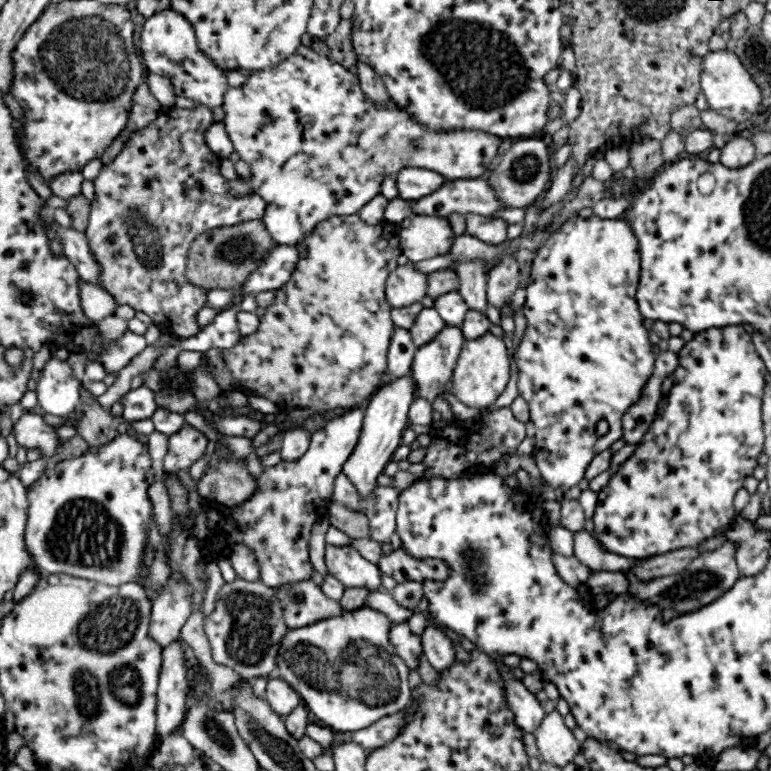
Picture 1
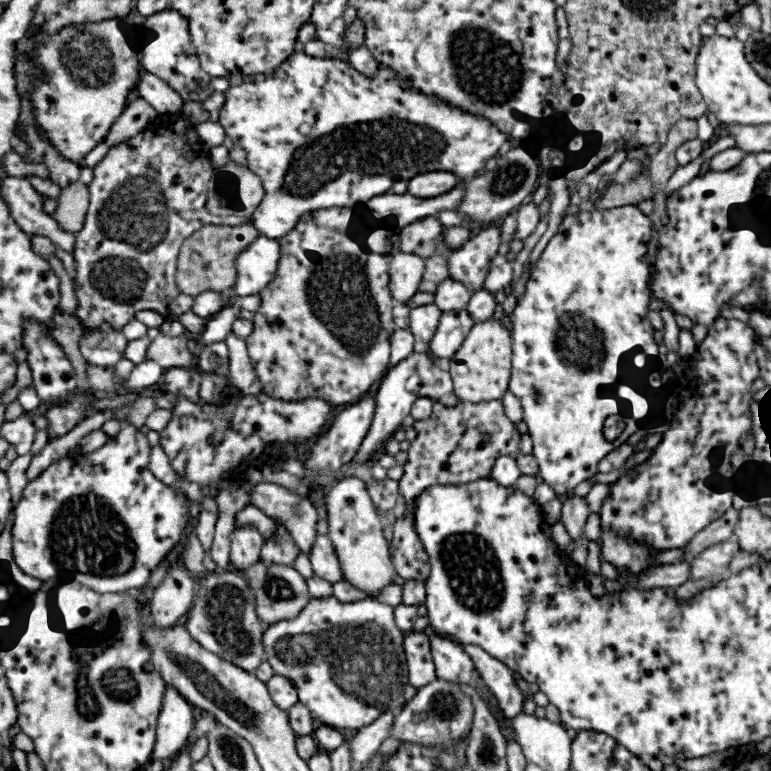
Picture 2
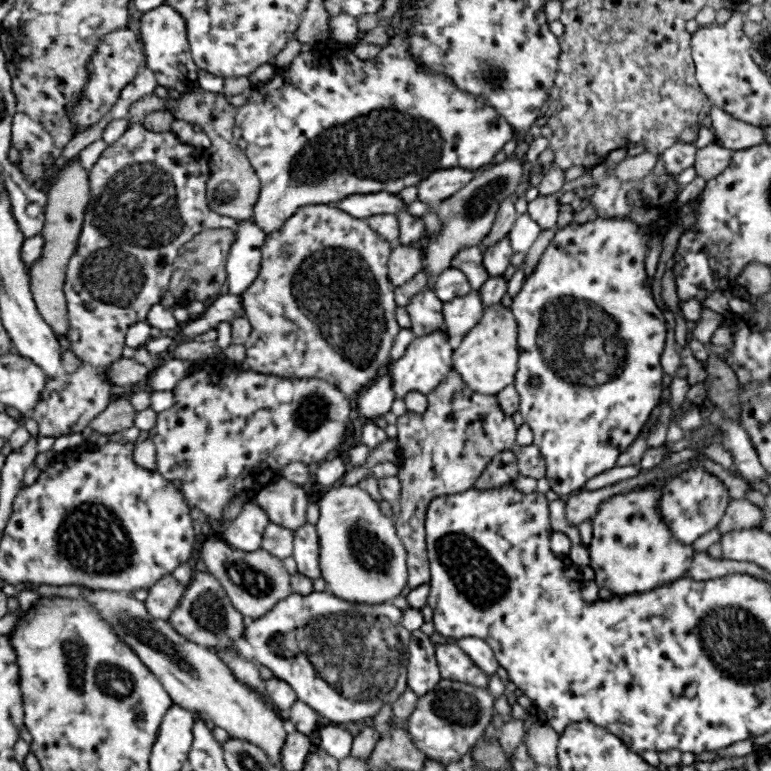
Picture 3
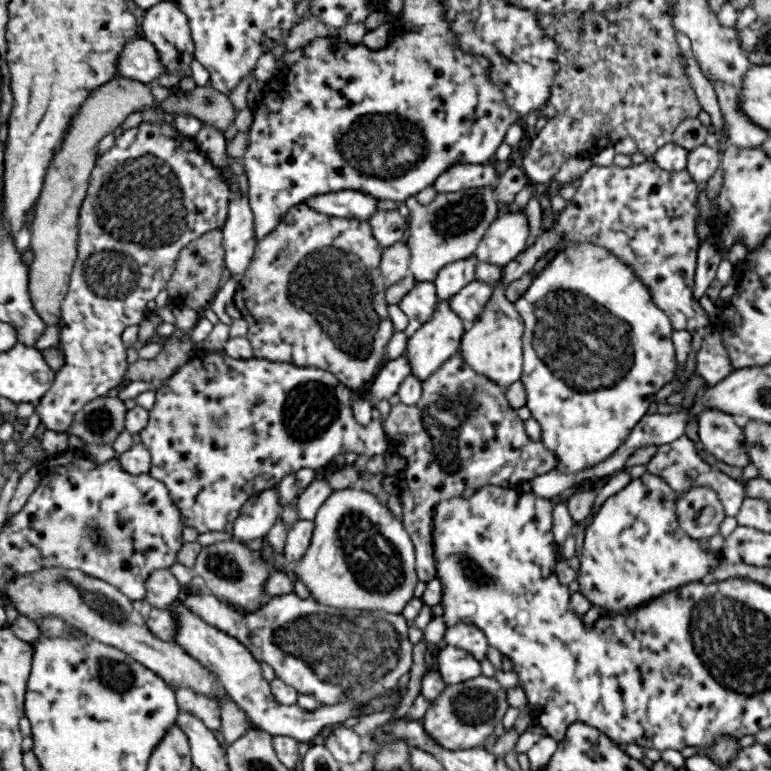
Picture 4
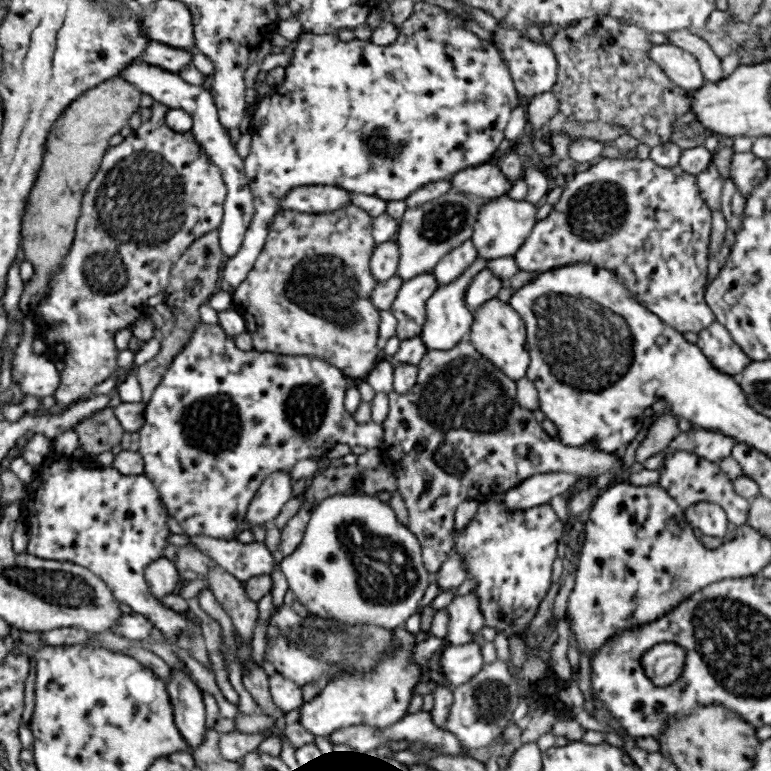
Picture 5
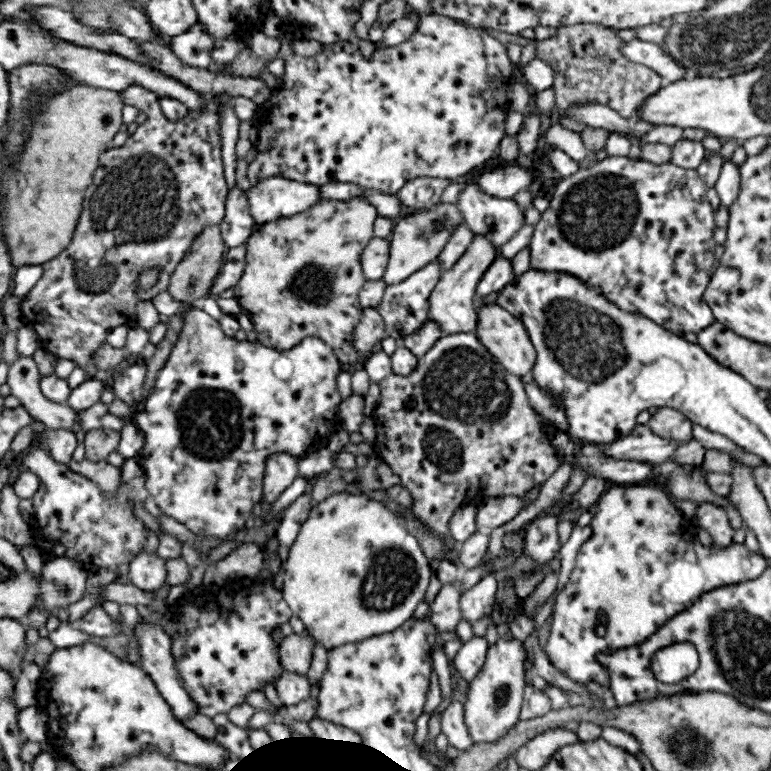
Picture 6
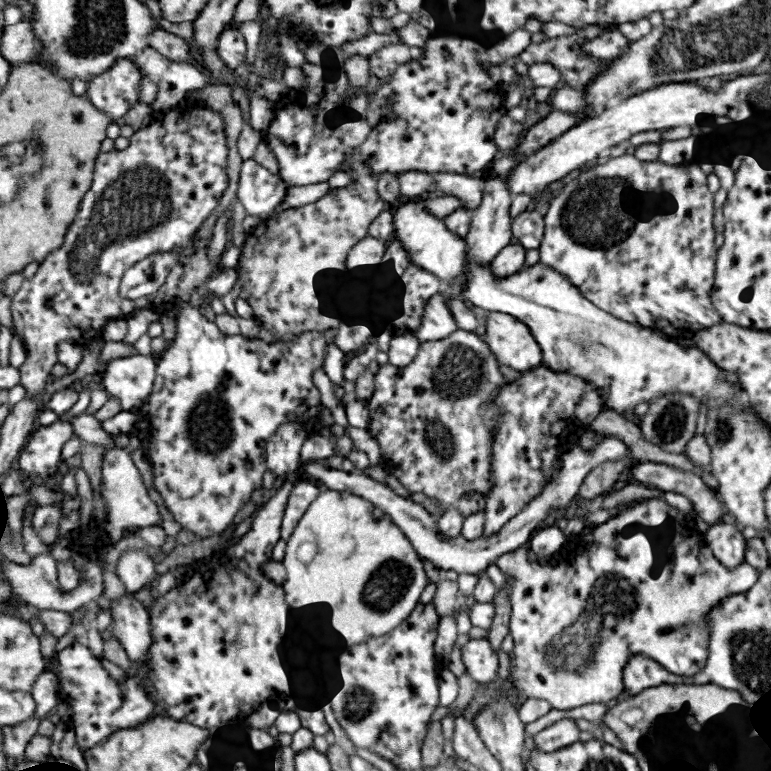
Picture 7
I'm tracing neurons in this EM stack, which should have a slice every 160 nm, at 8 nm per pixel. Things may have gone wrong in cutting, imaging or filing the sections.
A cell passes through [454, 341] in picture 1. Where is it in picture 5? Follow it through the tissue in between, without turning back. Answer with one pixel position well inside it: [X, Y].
[484, 286]

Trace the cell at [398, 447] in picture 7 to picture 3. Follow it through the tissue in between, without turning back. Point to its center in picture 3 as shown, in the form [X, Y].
[443, 451]

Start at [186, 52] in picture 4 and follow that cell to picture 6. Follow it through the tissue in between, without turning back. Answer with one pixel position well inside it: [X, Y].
[172, 10]

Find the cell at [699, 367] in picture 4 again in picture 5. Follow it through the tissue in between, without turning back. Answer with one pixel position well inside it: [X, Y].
[715, 343]

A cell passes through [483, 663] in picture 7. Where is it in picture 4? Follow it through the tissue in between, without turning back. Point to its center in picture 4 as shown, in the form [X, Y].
[455, 665]

